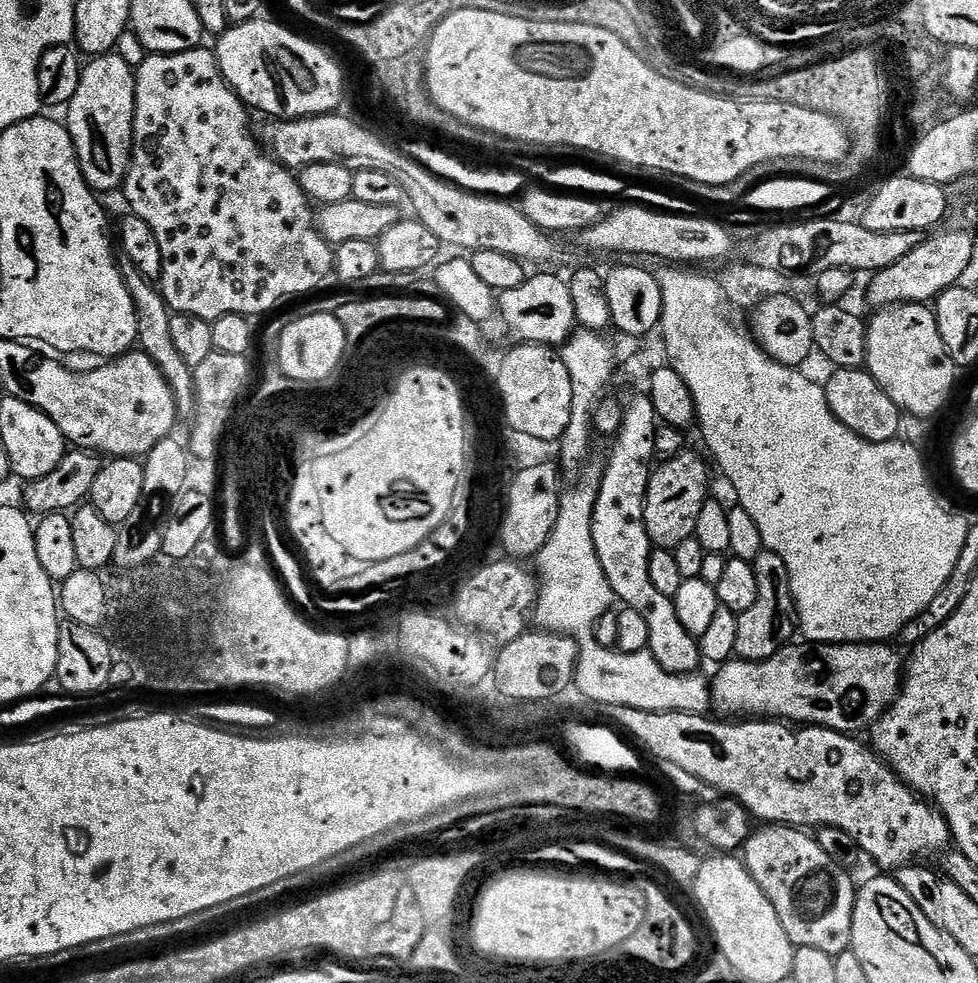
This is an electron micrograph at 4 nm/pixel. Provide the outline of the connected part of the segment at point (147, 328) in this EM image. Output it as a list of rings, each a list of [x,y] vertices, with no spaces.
[[[124,258],[119,261],[120,273],[126,282],[126,290],[130,290],[130,298],[136,307],[136,317],[140,323],[140,335],[138,337],[139,351],[145,352],[162,370],[172,393],[176,398],[176,410],[181,417],[195,417],[196,414],[196,386],[192,377],[193,368],[182,360],[182,354],[174,346],[174,337],[170,334],[170,322],[173,313],[164,301],[164,295],[160,293],[159,287],[153,281],[147,280],[130,262]]]

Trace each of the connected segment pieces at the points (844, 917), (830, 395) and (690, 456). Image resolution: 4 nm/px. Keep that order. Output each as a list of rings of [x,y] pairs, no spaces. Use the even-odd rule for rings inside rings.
[[[786,824],[760,826],[744,843],[742,859],[754,882],[770,898],[792,945],[823,950],[833,958],[851,949],[858,884],[852,881],[852,872],[832,858],[815,835]]]
[[[838,368],[831,373],[828,381],[823,381],[822,387],[826,394],[826,402],[835,414],[836,420],[842,422],[854,434],[863,440],[890,442],[897,439],[900,433],[902,413],[897,404],[878,386],[878,382],[864,368]]]
[[[685,450],[676,456],[667,457],[661,463],[664,465],[660,464],[653,471],[649,478],[648,493],[645,496],[645,526],[655,547],[675,550],[678,542],[686,542],[686,538],[696,534],[698,513],[702,511],[704,503],[710,499],[709,461],[705,460],[698,453]]]

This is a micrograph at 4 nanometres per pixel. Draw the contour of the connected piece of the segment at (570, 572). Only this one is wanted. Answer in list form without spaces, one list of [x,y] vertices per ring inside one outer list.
[[[577,330],[572,333],[572,337],[565,342],[564,345],[559,349],[559,356],[562,358],[562,362],[566,366],[566,370],[570,374],[570,390],[574,390],[574,402],[570,406],[570,426],[566,426],[566,434],[558,441],[558,448],[560,448],[560,460],[558,459],[558,464],[561,469],[566,473],[566,483],[563,485],[560,494],[560,509],[558,510],[558,522],[554,526],[554,530],[550,534],[550,538],[546,542],[546,546],[542,546],[542,550],[535,557],[534,563],[540,567],[540,572],[538,571],[538,595],[536,598],[536,606],[534,609],[534,620],[536,620],[541,629],[547,630],[549,632],[562,632],[565,636],[572,637],[577,644],[580,645],[580,661],[576,663],[576,678],[575,683],[578,685],[578,689],[585,696],[588,702],[593,704],[606,704],[609,709],[614,707],[630,707],[634,710],[642,710],[643,712],[694,712],[697,714],[704,714],[709,711],[708,707],[711,709],[713,707],[714,701],[712,699],[712,689],[710,687],[709,681],[707,679],[703,680],[700,674],[691,675],[676,675],[674,673],[668,673],[666,670],[659,665],[659,662],[652,657],[652,653],[648,650],[639,652],[638,654],[626,654],[625,652],[619,650],[613,650],[611,648],[603,648],[598,646],[596,641],[596,623],[598,618],[602,618],[602,614],[606,614],[612,607],[614,603],[614,595],[611,590],[610,582],[607,581],[606,574],[603,572],[602,562],[599,561],[598,554],[595,550],[594,544],[594,534],[592,533],[592,515],[595,512],[595,502],[599,497],[600,484],[603,481],[603,476],[605,472],[606,465],[606,444],[598,435],[596,429],[593,427],[593,420],[595,418],[596,408],[599,406],[601,400],[603,400],[608,391],[608,383],[612,380],[612,371],[618,369],[624,362],[636,357],[642,350],[642,344],[644,344],[643,339],[636,335],[622,333],[615,333],[613,335],[613,340],[607,340],[607,335],[601,334],[599,331],[585,331]]]

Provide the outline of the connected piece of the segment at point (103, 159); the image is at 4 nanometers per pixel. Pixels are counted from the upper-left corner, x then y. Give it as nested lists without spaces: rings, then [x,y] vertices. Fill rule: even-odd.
[[[117,54],[93,56],[80,69],[78,91],[66,106],[68,120],[66,127],[76,147],[76,157],[84,180],[97,193],[112,192],[121,187],[124,175],[128,172],[128,164],[132,161],[132,127],[134,126],[134,110],[136,109],[136,73]]]

